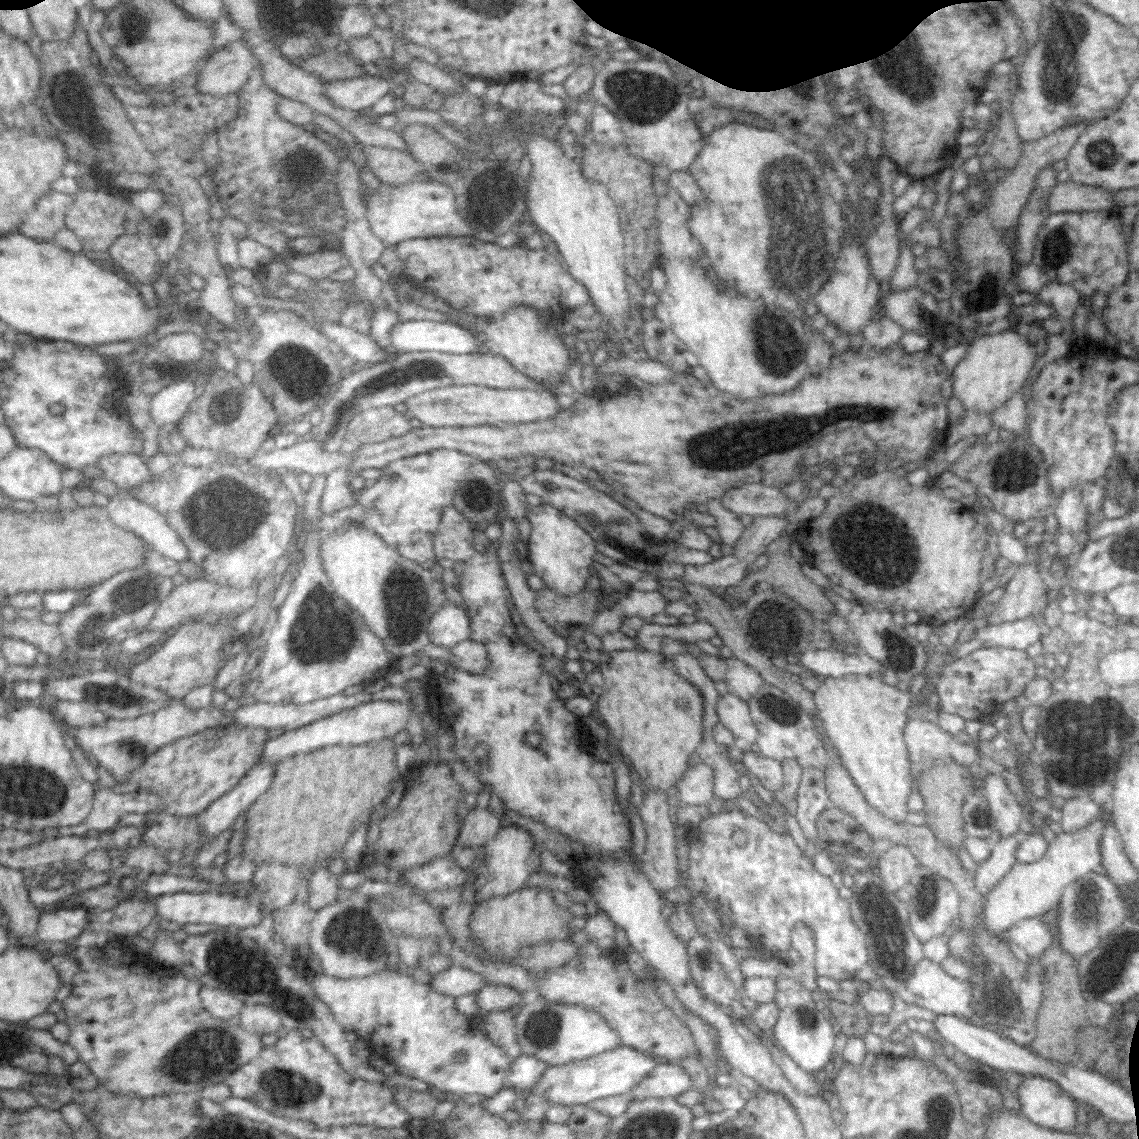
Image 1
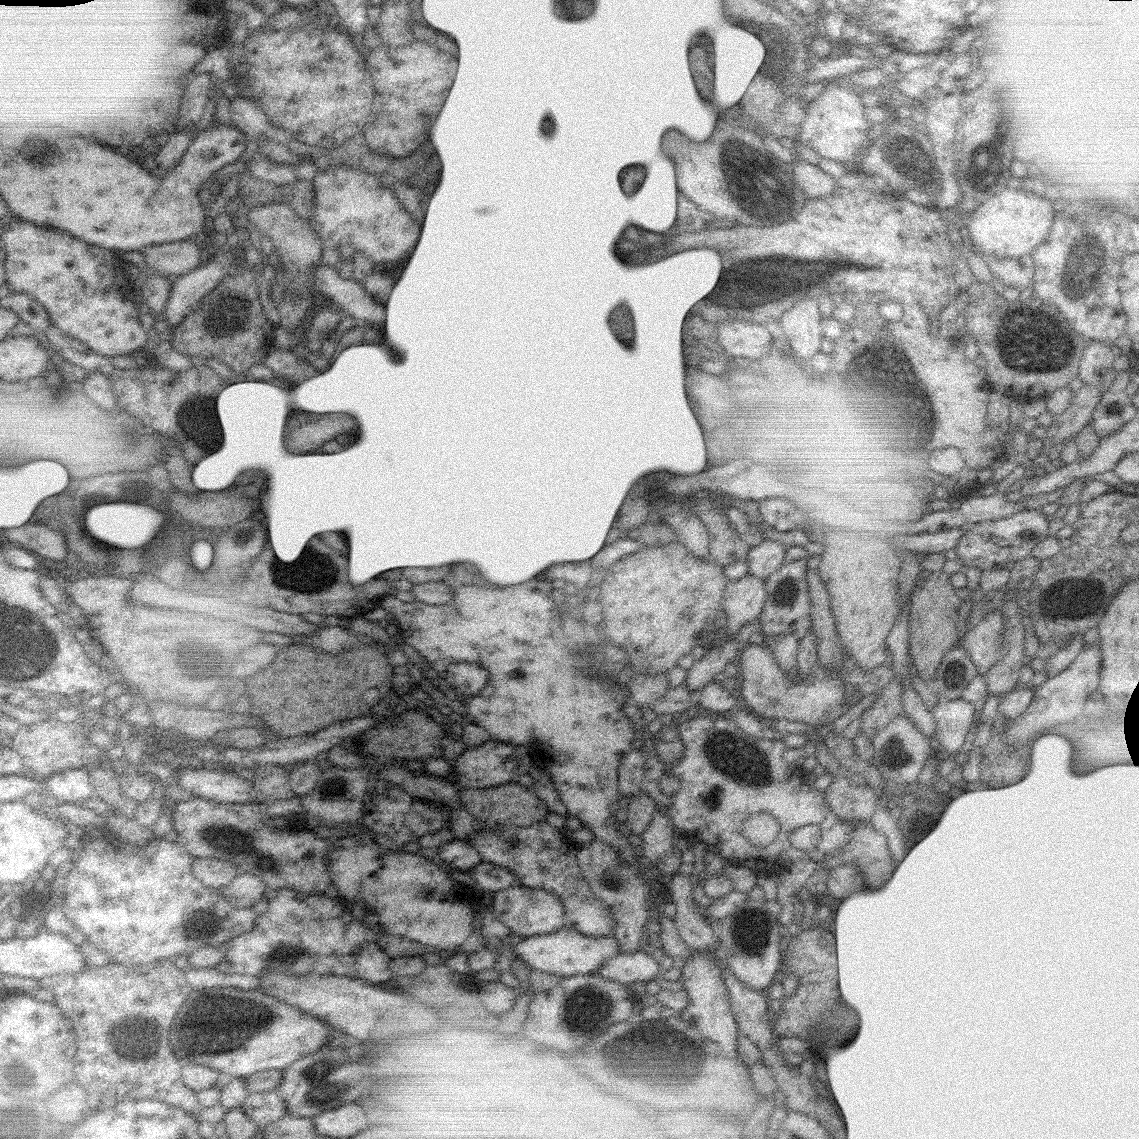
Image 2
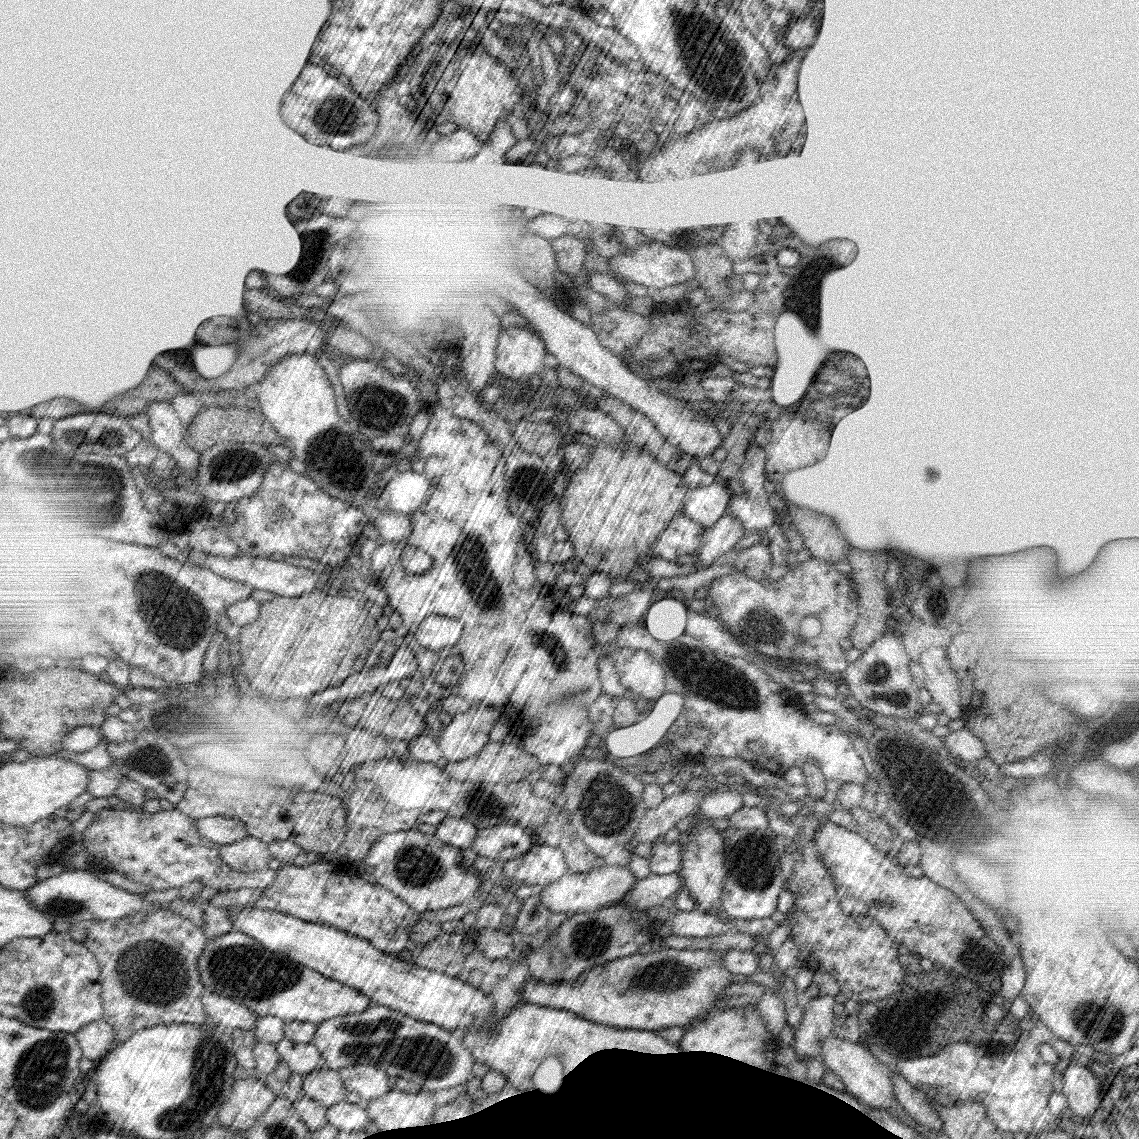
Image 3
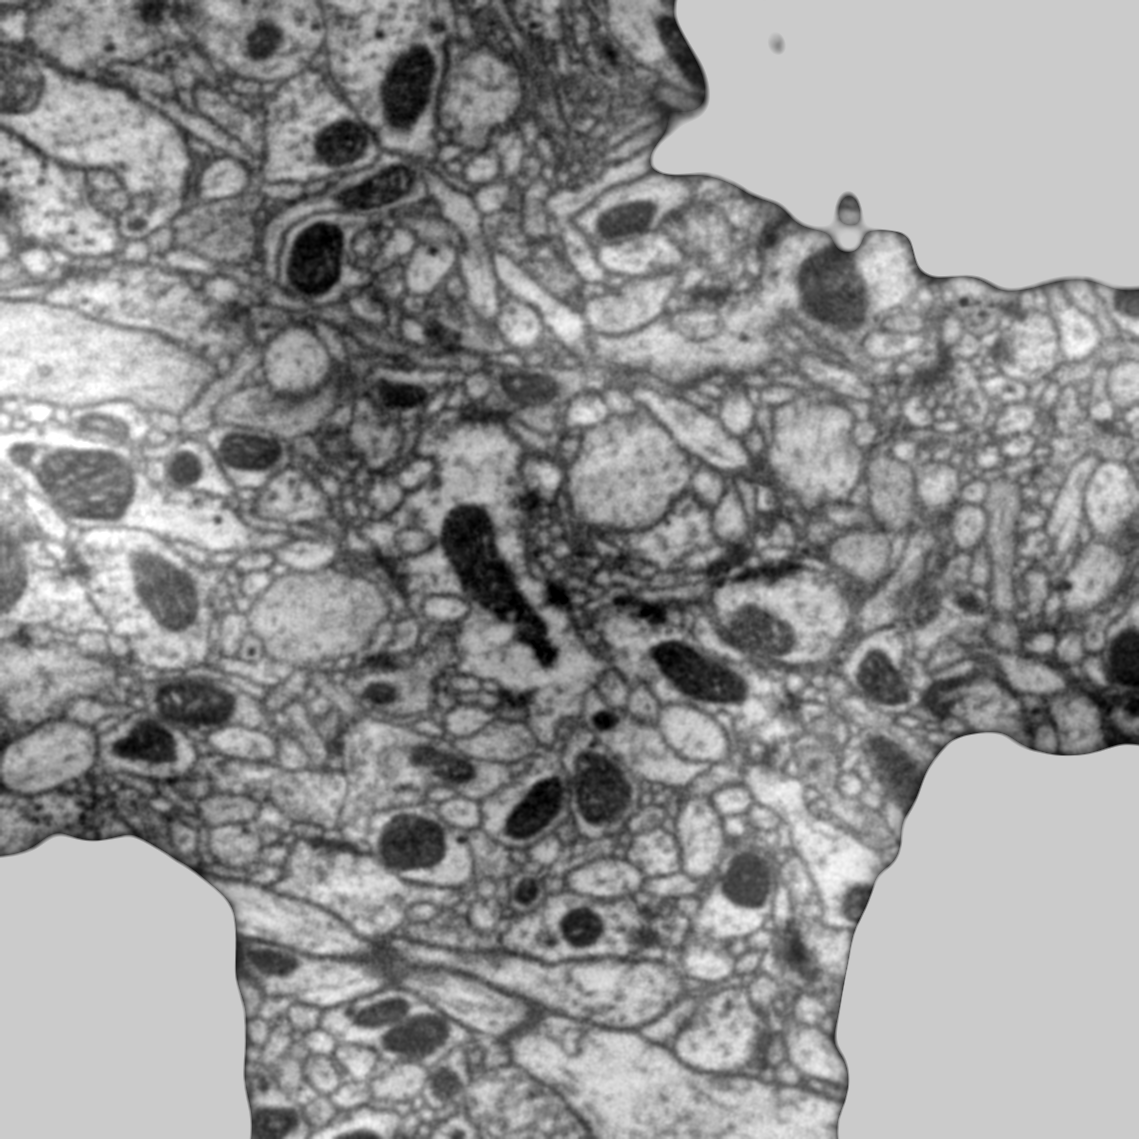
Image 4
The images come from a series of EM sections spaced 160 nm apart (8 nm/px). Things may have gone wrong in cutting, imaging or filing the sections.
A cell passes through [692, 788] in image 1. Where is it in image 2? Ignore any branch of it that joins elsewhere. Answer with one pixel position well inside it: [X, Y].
[716, 661]

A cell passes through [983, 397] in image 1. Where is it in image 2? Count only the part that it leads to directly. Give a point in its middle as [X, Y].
[1014, 224]

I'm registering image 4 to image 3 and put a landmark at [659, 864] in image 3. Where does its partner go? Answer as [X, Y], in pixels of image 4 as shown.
[651, 867]

